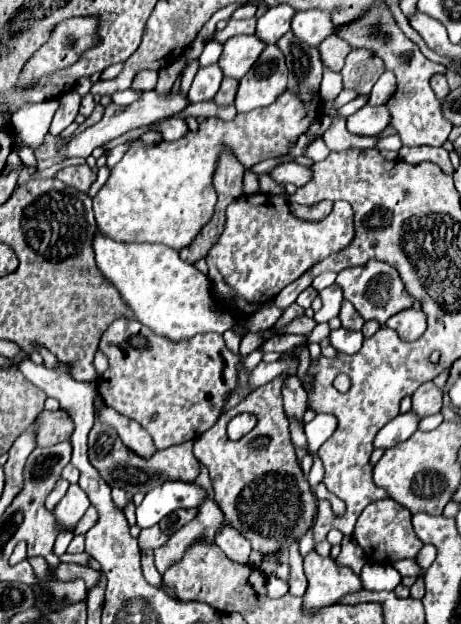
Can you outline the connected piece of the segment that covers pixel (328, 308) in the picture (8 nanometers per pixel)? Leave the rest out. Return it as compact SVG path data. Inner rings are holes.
M337 285L329 286L325 290L319 292L321 300L323 300L323 308L319 312L315 312L315 320L317 322L329 322L331 318L335 318L341 310L341 302L343 302L343 290Z

